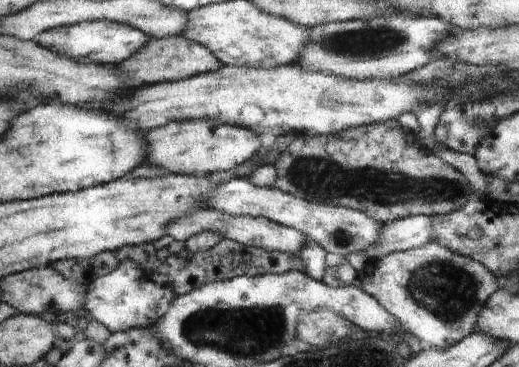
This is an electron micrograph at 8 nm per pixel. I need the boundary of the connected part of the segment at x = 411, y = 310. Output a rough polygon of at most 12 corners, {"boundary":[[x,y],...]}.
{"boundary":[[434,241],[370,261],[361,289],[425,346],[456,345],[500,288]]}

